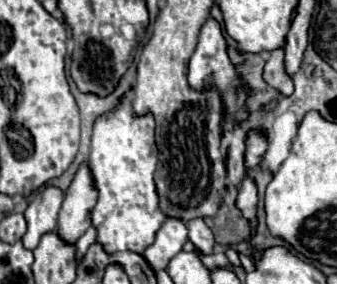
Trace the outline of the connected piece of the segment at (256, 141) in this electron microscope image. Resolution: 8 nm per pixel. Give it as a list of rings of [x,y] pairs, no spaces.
[[[253,131],[253,133],[249,135],[249,139],[247,139],[247,165],[249,165],[251,169],[259,163],[261,155],[265,153],[265,149],[267,149],[265,135],[259,133],[259,131]]]

